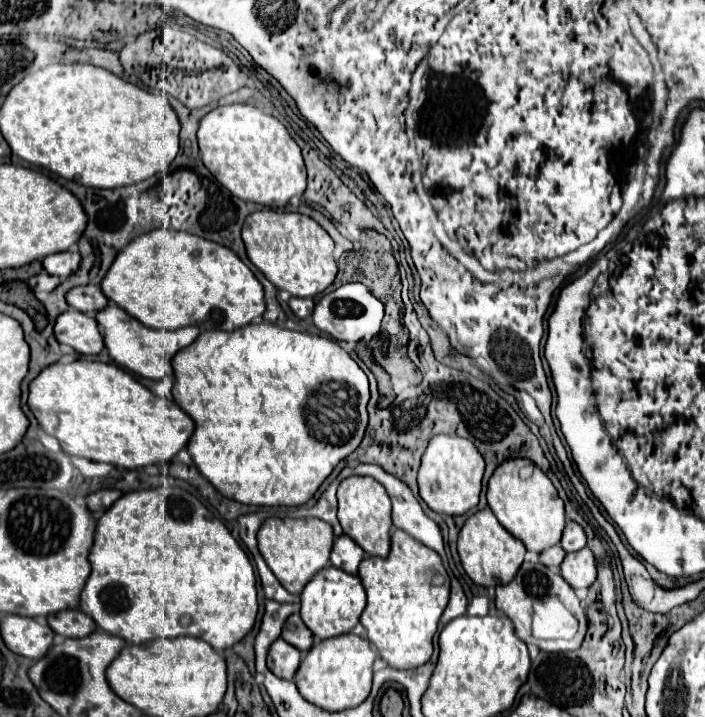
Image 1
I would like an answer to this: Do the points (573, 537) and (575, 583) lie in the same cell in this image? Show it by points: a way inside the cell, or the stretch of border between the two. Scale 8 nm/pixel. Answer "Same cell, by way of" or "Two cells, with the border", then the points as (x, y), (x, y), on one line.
Two cells, with the border (567, 553), (580, 551), (580, 549), (587, 547)

